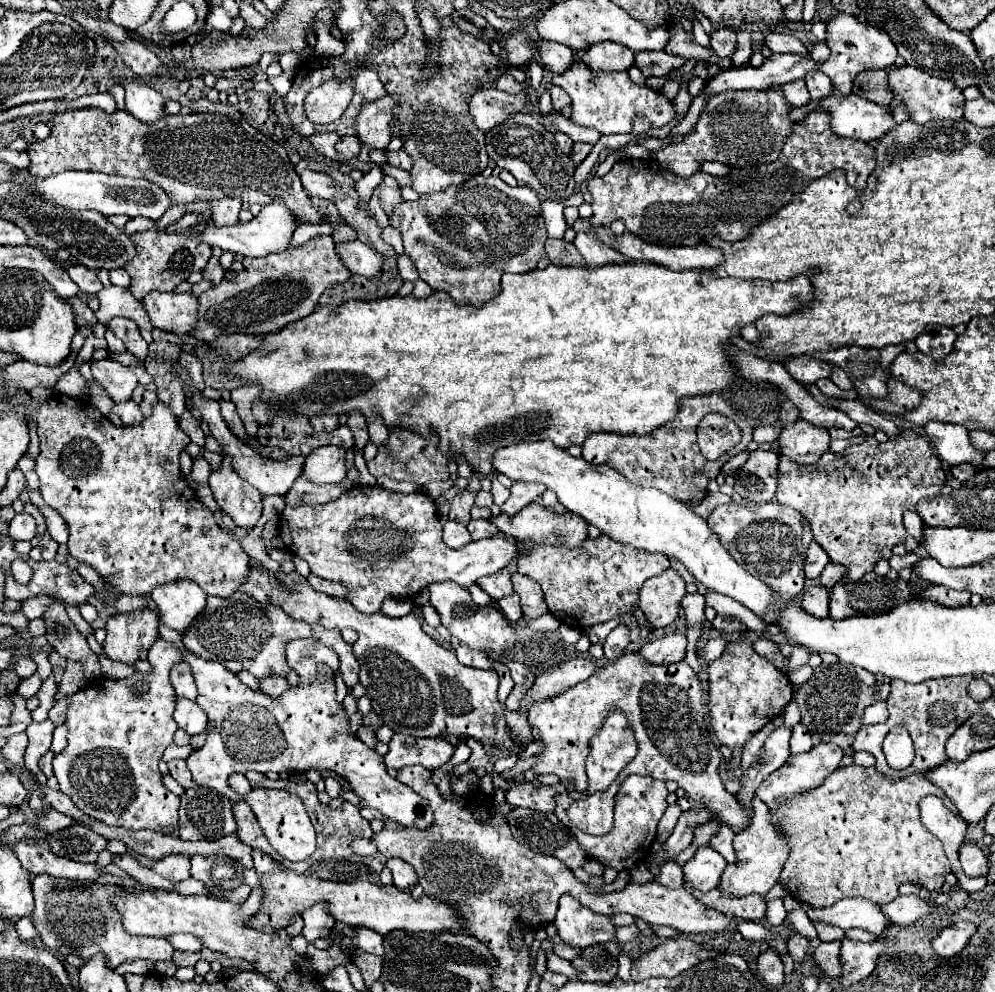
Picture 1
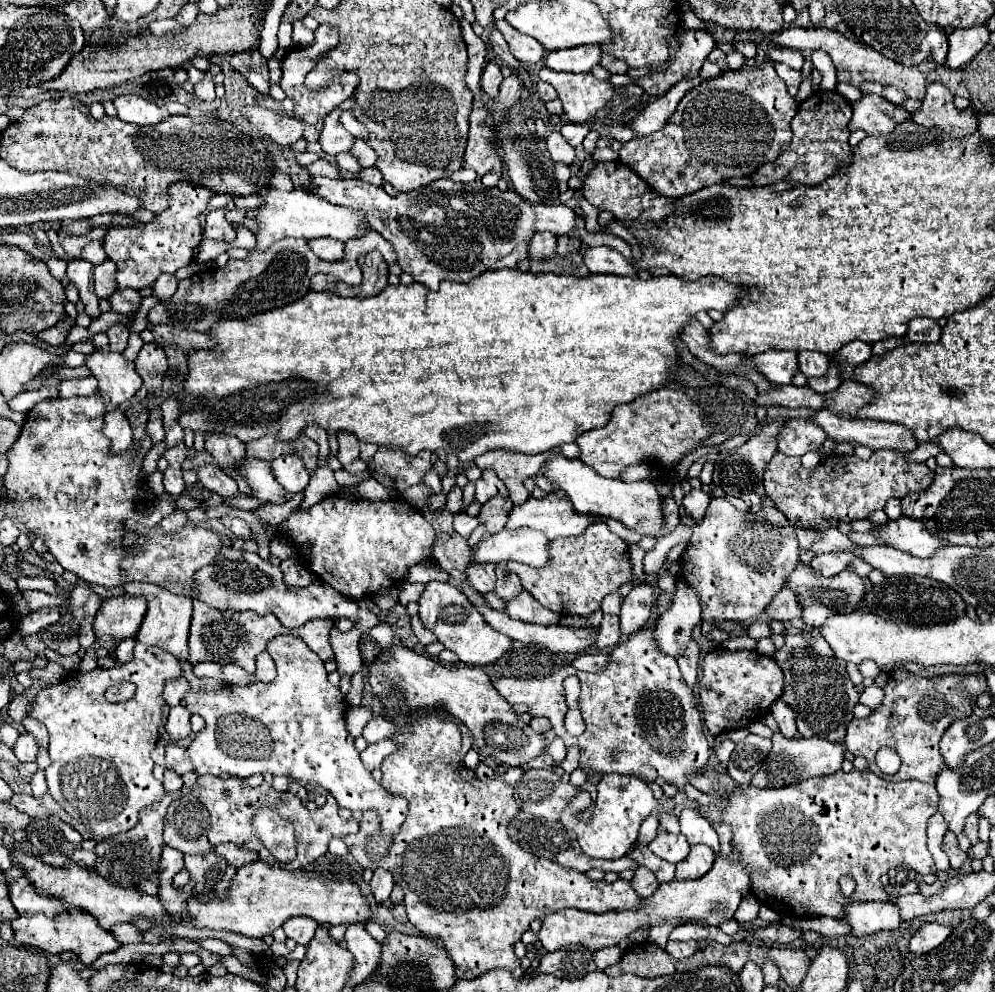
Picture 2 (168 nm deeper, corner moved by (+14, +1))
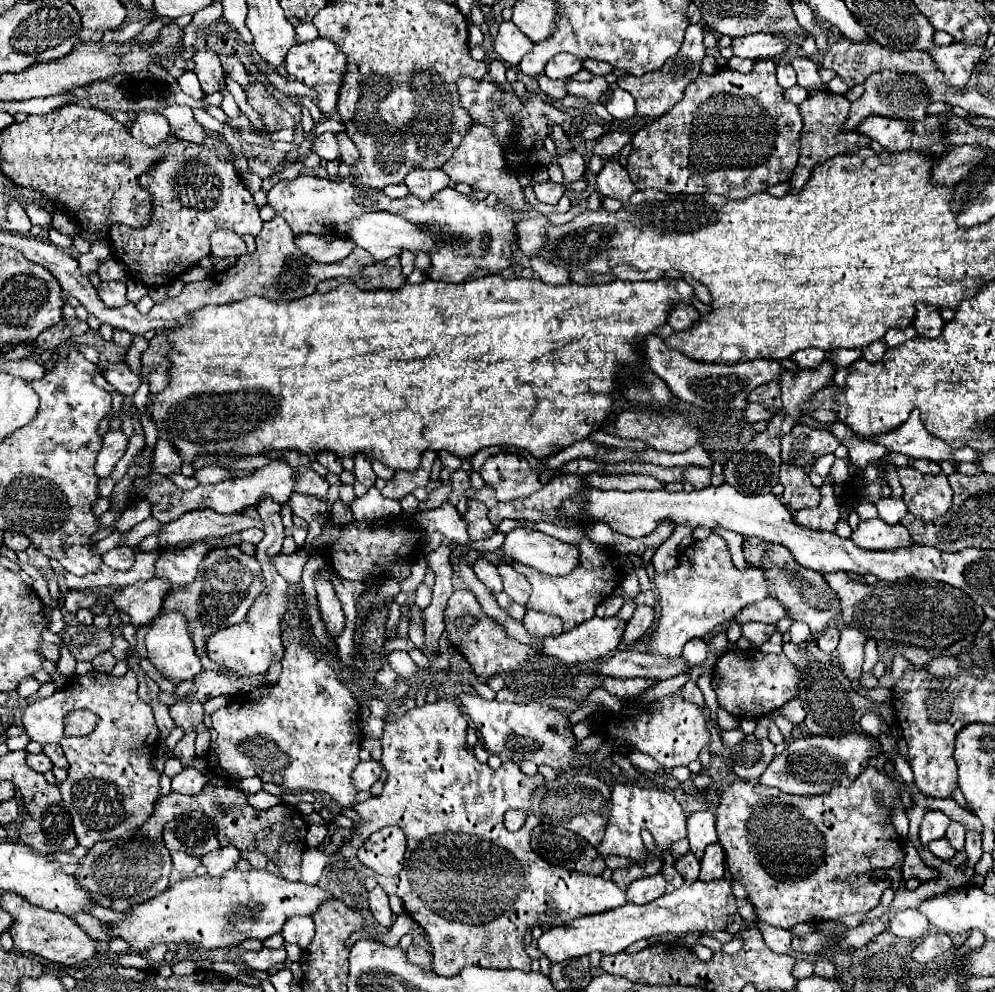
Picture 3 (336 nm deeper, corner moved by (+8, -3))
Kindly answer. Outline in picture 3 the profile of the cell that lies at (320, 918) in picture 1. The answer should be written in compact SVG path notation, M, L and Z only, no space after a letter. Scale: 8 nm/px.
M290 917L282 927L282 937L286 943L296 943L304 949L314 937L312 917Z

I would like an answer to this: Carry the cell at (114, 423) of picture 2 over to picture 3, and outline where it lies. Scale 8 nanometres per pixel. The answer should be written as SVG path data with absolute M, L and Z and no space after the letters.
M118 429L118 431L108 431L104 435L102 441L102 449L96 457L96 465L94 471L98 477L108 477L112 473L112 467L116 465L116 461L124 455L128 447L128 437Z

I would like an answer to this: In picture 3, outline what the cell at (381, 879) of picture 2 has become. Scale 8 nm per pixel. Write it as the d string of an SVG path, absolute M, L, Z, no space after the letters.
M378 885L374 891L370 891L368 895L368 903L370 903L370 911L374 915L374 919L384 925L384 927L390 927L392 921L394 921L394 913L390 911L390 905L388 905L388 895L384 893L384 889Z

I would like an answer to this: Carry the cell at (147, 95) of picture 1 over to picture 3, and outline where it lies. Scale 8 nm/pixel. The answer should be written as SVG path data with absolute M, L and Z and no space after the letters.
M138 113L134 125L130 127L130 133L144 145L160 145L170 137L170 127L162 115Z

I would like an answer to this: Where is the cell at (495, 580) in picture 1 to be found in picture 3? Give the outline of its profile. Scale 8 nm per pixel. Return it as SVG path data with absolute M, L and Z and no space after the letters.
M480 557L476 563L474 563L474 573L476 577L492 591L492 593L498 593L502 591L502 579L496 571L496 565L492 565L488 559Z

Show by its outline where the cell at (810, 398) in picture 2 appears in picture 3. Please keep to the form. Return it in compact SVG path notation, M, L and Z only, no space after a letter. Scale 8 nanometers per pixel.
M748 403L748 407L744 409L744 419L748 423L756 423L756 421L768 421L770 413L766 409L762 409L762 405L756 403Z

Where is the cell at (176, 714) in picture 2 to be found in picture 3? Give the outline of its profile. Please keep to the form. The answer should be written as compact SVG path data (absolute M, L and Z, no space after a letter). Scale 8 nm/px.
M186 733L184 739L172 749L174 757L180 759L180 763L182 763L184 767L192 767L194 761L198 759L198 755L196 755L196 751L194 751L194 737L196 737L196 733Z

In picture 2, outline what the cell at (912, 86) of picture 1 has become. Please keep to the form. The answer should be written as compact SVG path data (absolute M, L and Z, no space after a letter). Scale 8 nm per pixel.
M930 83L920 109L912 113L912 121L926 127L942 127L952 137L968 137L976 131L978 123L972 109L958 109L954 95L942 83Z

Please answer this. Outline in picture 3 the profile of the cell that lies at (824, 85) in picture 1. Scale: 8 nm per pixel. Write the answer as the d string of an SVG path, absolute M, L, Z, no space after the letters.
M758 61L754 63L752 71L750 73L738 73L738 71L732 71L730 67L722 67L718 69L714 75L700 75L696 81L692 81L692 85L688 85L686 93L684 93L684 99L680 103L676 103L668 113L652 119L650 123L646 123L644 127L640 127L634 137L632 137L632 153L628 157L628 173L630 173L630 179L632 183L644 191L644 189L660 189L664 193L716 193L716 195L724 195L728 199L734 199L734 201L742 201L750 195L756 195L756 193L762 193L766 191L770 185L776 185L776 183L782 183L782 181L790 181L792 177L792 171L798 163L798 149L800 149L800 131L802 131L802 119L800 119L800 111L794 103L790 103L786 97L784 97L784 89L796 85L796 71L790 67L790 65L776 65L772 61Z

